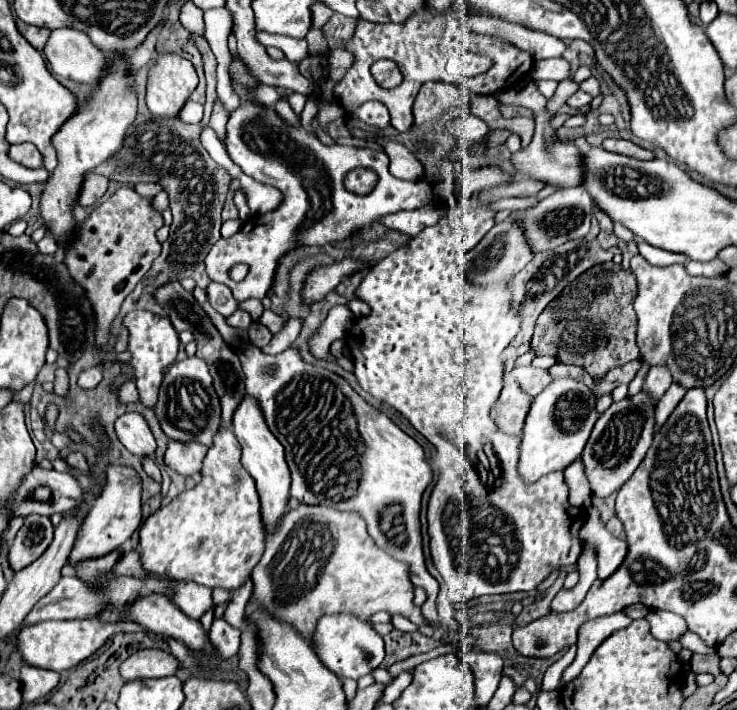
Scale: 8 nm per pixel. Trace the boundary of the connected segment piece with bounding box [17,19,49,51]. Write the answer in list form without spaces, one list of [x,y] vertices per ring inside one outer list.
[[[17,19],[17,27],[21,31],[21,35],[37,49],[41,51],[45,41],[49,39],[49,29],[43,29],[43,27],[35,27],[35,25],[29,25],[29,23],[23,23],[21,19]]]

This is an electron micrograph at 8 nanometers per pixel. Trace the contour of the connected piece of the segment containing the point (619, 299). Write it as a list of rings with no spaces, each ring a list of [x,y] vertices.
[[[613,261],[587,269],[539,315],[529,352],[517,359],[517,366],[531,364],[536,355],[551,355],[559,363],[573,363],[593,377],[603,377],[607,371],[637,359],[637,315],[633,311],[635,295],[635,275]]]

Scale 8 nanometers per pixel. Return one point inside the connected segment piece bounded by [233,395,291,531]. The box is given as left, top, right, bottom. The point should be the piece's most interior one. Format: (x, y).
(263, 456)

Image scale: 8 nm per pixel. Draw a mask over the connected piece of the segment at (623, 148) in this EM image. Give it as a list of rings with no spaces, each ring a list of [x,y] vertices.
[[[605,139],[603,147],[607,151],[621,153],[621,155],[627,155],[627,157],[633,157],[633,159],[653,159],[653,153],[649,149],[643,149],[643,147],[639,147],[631,141],[623,141],[623,139]]]

